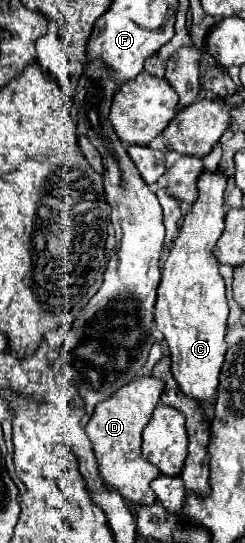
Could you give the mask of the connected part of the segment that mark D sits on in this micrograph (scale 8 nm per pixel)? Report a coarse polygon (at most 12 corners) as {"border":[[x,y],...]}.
{"border":[[139,376],[97,404],[85,434],[105,488],[155,502],[141,432],[161,380]]}

